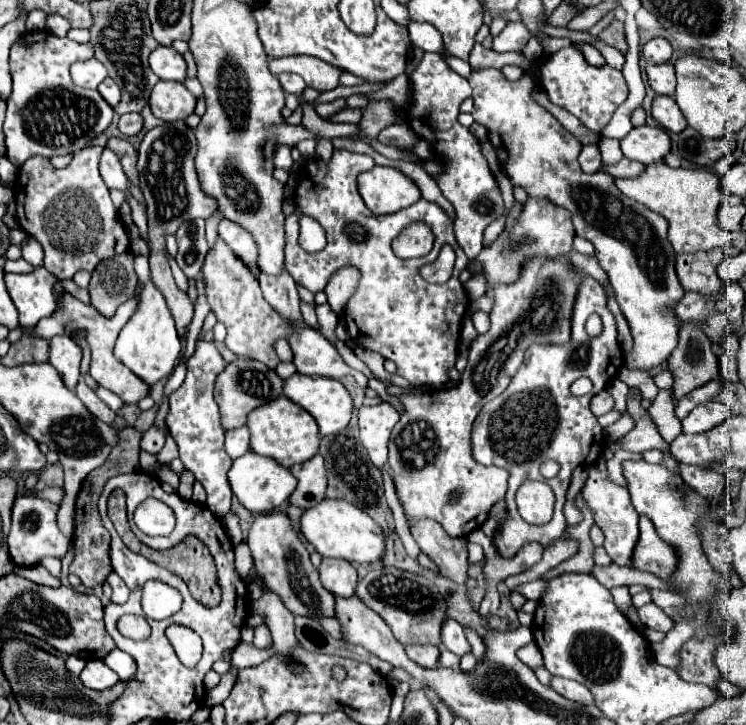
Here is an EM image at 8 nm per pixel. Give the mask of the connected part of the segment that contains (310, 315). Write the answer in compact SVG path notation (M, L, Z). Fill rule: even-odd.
M301 301L301 313L303 313L305 321L307 321L311 327L319 329L319 323L317 323L317 317L315 317L315 303L305 303L305 301Z

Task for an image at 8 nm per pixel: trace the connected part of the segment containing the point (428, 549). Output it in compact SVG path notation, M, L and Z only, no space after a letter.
M409 519L409 531L419 549L439 567L439 573L457 581L467 581L467 545L461 539L445 535L445 529L433 519Z

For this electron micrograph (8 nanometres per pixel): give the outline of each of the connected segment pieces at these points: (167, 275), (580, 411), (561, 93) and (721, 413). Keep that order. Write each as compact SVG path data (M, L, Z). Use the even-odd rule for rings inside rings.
M185 121L179 123L167 123L151 129L139 147L139 177L141 177L141 191L147 201L147 217L149 217L149 239L151 239L151 277L157 289L165 295L167 305L173 313L175 327L179 337L185 337L189 323L193 319L193 303L185 291L179 291L175 285L175 279L171 275L171 267L165 257L165 233L175 233L181 221L197 219L197 217L211 217L217 211L217 201L205 195L199 187L197 173L195 173L195 159L197 153L197 139L195 133L185 125Z
M579 271L581 283L577 287L577 299L573 305L573 327L571 339L563 345L535 343L525 351L525 361L521 363L517 375L513 375L509 387L489 401L473 425L473 457L483 465L497 465L509 469L509 487L505 495L507 515L497 531L497 551L501 557L513 557L525 543L539 543L547 547L555 539L565 535L567 523L561 513L565 505L565 491L569 489L571 473L577 465L591 465L599 459L607 447L603 439L603 429L597 417L591 413L589 401L593 395L603 391L607 383L623 367L623 351L619 341L615 341L617 325L607 309L607 295L601 283L597 283L587 273ZM591 313L599 313L603 321L603 331L597 337L589 337L585 331L585 321ZM577 377L589 377L593 381L593 391L583 397L571 395L569 387ZM521 393L521 395L517 395ZM545 459L555 459L561 469L553 479L545 479L539 473L539 465ZM527 479L545 481L555 493L555 515L547 525L529 525L521 519L513 505L515 491Z
M571 43L571 47L559 49L557 53L551 53L541 65L539 65L539 85L547 93L553 105L559 105L561 109L575 115L591 133L601 133L603 127L611 121L615 109L627 99L629 89L625 83L625 77L621 71L605 65L605 67L591 67L581 49L581 43Z
M709 401L697 405L685 419L683 419L683 433L705 433L725 421L729 417L729 409L721 401Z

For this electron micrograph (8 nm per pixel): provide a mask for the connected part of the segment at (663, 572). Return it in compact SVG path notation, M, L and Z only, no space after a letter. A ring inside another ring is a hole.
M647 517L639 519L639 541L633 551L633 569L655 573L661 579L669 579L677 567L677 555L671 545L659 539L653 523Z

